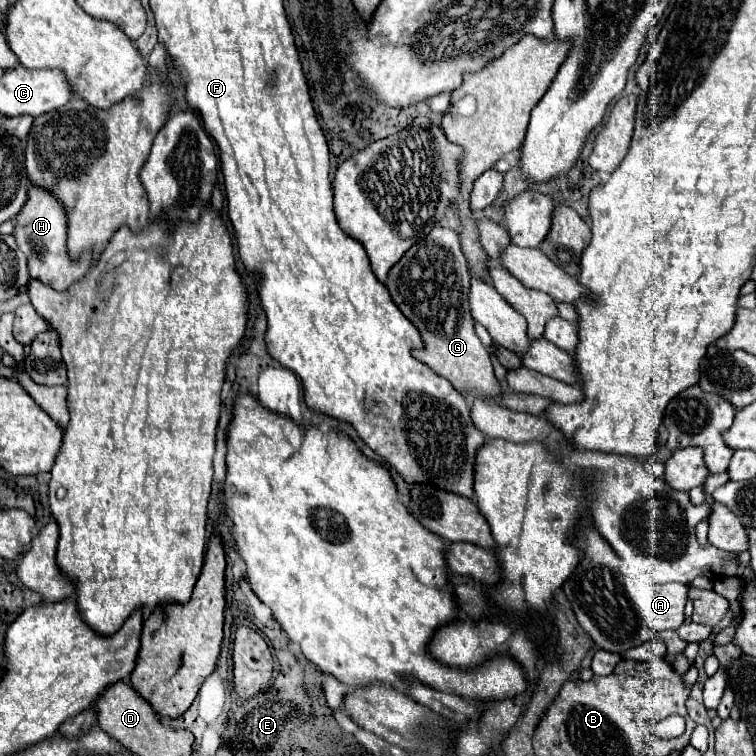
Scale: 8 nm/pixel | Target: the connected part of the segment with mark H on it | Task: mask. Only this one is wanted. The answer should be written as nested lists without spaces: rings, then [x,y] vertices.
[[[30,185],[28,199],[22,205],[20,213],[14,217],[14,239],[18,249],[26,255],[30,277],[50,285],[54,291],[66,291],[74,281],[84,277],[92,259],[92,253],[82,253],[76,261],[68,257],[66,235],[68,235],[68,223],[60,199],[50,189]]]

